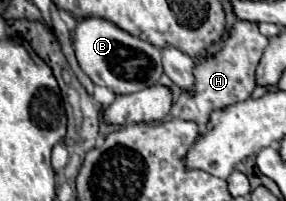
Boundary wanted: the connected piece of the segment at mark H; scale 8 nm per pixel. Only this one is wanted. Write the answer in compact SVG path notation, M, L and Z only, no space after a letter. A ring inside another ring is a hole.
M237 20L235 28L229 32L229 38L225 40L223 48L217 54L207 54L203 56L197 64L195 64L195 80L197 80L197 90L195 96L187 96L183 94L171 108L173 118L179 120L193 120L197 122L201 128L207 126L211 112L215 110L223 110L231 104L243 102L249 98L249 94L255 90L255 68L261 60L261 54L267 46L267 38L257 30L255 22L245 22L245 20Z

